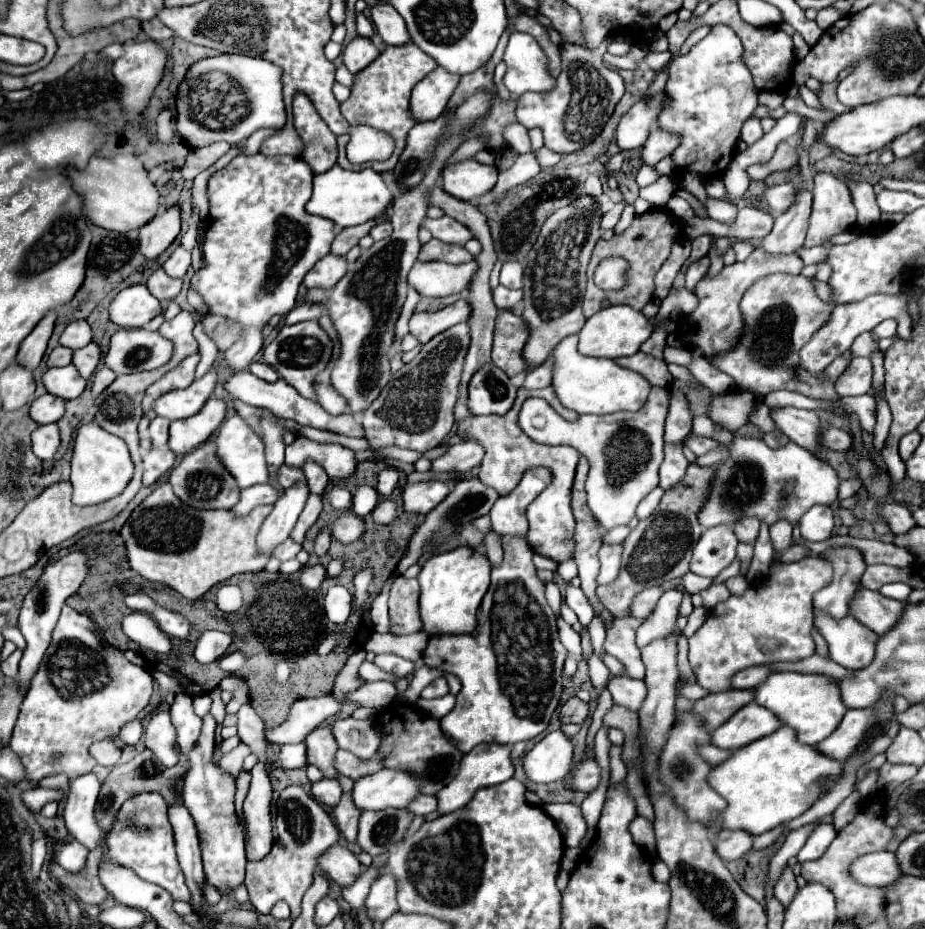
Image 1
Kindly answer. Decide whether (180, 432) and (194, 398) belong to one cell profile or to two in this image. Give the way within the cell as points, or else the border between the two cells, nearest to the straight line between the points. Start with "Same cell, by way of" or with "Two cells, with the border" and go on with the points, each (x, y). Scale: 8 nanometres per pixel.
Two cells, with the border (172, 422), (195, 415), (196, 412), (201, 410), (207, 399), (213, 396)

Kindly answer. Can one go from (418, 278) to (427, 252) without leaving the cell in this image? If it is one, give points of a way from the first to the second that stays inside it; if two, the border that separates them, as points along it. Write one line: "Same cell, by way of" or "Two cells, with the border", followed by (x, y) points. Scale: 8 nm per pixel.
Two cells, with the border (418, 260), (444, 261), (445, 263), (455, 265), (470, 263), (472, 260), (474, 260)

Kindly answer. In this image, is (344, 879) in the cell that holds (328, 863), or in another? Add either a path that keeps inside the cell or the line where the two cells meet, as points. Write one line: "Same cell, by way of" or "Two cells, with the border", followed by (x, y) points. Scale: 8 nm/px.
Same cell, by way of (339, 869)

